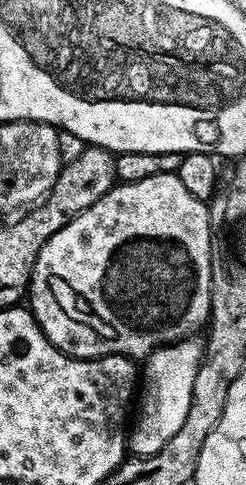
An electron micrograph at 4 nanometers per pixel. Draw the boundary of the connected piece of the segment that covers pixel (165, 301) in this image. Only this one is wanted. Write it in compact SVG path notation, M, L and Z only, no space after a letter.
M159 173L158 175L150 175L146 179L138 179L127 183L113 184L112 190L102 199L98 199L98 203L94 203L90 207L86 207L86 211L82 211L70 223L66 223L66 227L62 227L62 231L58 231L54 235L50 235L50 239L42 247L42 251L38 255L38 259L34 263L34 271L32 272L32 280L29 284L27 296L32 297L30 308L32 314L36 317L36 322L40 325L40 330L46 335L46 339L50 343L54 343L54 347L58 347L70 357L105 357L111 353L117 353L123 357L133 359L148 358L152 352L164 345L171 345L187 338L189 335L195 334L195 329L203 330L210 320L212 311L212 272L210 271L210 219L208 218L208 205L205 202L194 199L194 195L190 195L190 191L186 191L186 187L182 187L182 179L178 179L175 173Z

